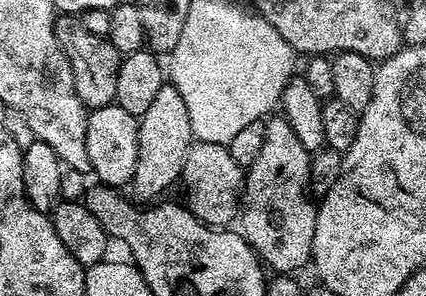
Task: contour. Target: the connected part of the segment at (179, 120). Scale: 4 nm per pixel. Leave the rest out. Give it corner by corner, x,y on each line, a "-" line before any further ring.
164,84
160,88
160,92
156,92
151,106
140,115
138,120
138,155
136,156
136,172
134,173
132,189
142,198
150,198
146,200
154,200
157,199
154,198
157,194
164,193
173,182
175,185
182,177
184,156
188,156
188,148
193,141
195,141
195,137
184,99
174,85

